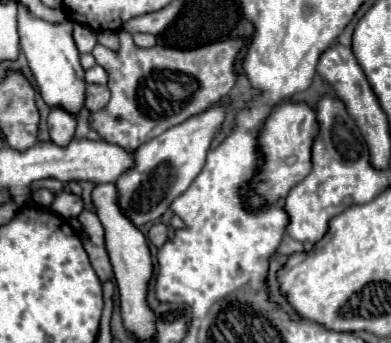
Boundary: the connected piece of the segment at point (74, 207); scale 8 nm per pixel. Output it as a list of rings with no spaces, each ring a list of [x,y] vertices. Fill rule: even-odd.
[[[60,192],[54,198],[50,210],[54,214],[62,216],[64,220],[70,220],[70,218],[74,218],[74,216],[78,216],[82,212],[82,198],[76,196],[76,194],[72,194],[72,192]]]

